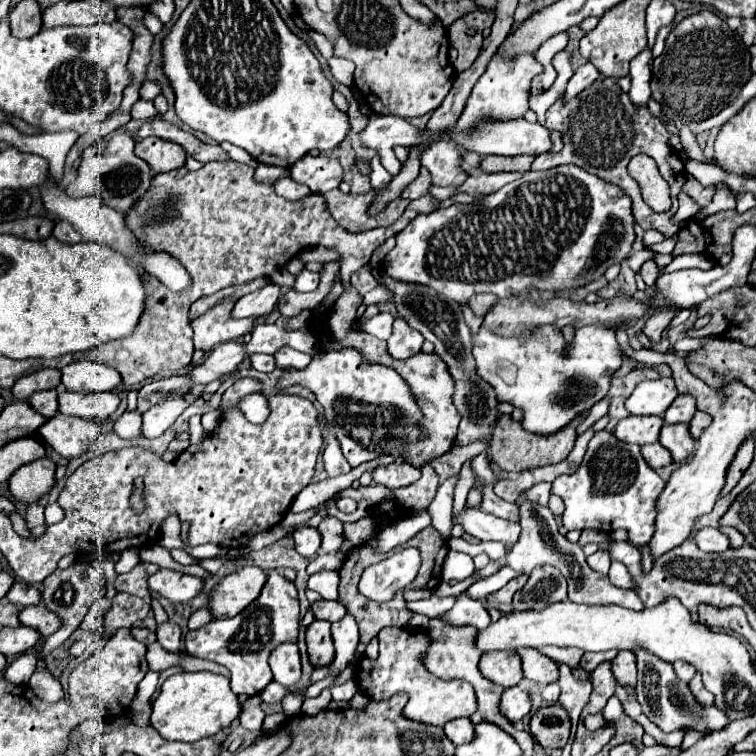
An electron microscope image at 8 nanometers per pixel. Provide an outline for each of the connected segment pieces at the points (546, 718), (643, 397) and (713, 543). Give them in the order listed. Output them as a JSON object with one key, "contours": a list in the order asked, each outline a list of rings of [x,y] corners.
{"contours":[[[[551,704],[545,708],[539,708],[531,720],[529,720],[529,732],[531,736],[545,748],[563,748],[569,738],[571,720],[563,706]]],[[[673,378],[645,380],[627,398],[625,408],[632,415],[663,416],[663,412],[669,408],[669,404],[675,398],[677,398],[677,388]]],[[[703,528],[695,534],[695,542],[703,552],[725,552],[731,548],[729,538],[715,528]]]]}

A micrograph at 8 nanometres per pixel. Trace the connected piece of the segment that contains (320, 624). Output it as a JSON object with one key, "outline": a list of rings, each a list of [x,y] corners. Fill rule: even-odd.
{"outline":[[[315,620],[307,628],[307,652],[309,652],[309,662],[319,668],[319,666],[329,666],[335,657],[335,648],[331,640],[331,624],[325,620]]]}

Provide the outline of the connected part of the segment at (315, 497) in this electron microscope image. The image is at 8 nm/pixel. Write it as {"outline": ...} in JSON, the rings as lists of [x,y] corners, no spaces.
{"outline":[[[383,455],[375,460],[361,464],[357,468],[353,468],[349,474],[345,476],[337,476],[337,478],[329,478],[329,480],[323,480],[323,482],[317,482],[317,484],[309,484],[307,488],[303,488],[297,498],[293,500],[291,504],[291,512],[305,512],[305,510],[311,510],[311,508],[317,508],[321,506],[323,502],[331,500],[337,492],[349,488],[355,480],[359,480],[359,476],[365,471],[372,471],[381,464],[390,464],[392,462],[405,462],[402,456],[396,455]]]}

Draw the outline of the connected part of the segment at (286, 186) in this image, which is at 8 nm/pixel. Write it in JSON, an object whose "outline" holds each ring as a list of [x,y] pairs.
{"outline":[[[285,172],[275,184],[273,184],[275,192],[287,200],[297,200],[297,198],[305,198],[307,194],[311,194],[311,190],[305,184],[297,184],[289,172]]]}

